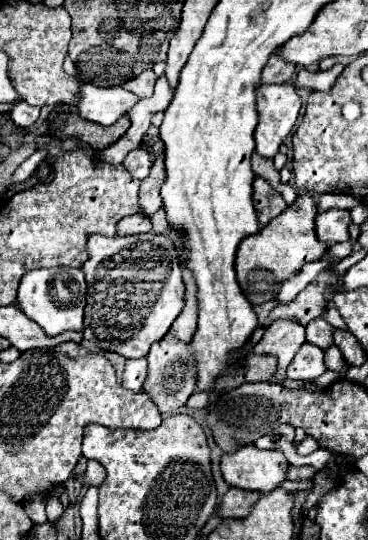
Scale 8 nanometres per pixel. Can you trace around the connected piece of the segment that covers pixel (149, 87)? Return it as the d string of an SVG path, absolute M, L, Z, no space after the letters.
M145 70L145 72L141 72L137 78L125 82L123 88L129 90L129 92L133 92L133 94L139 96L139 98L147 98L147 96L153 94L153 86L155 86L155 82L157 82L155 72L153 72L153 70Z

